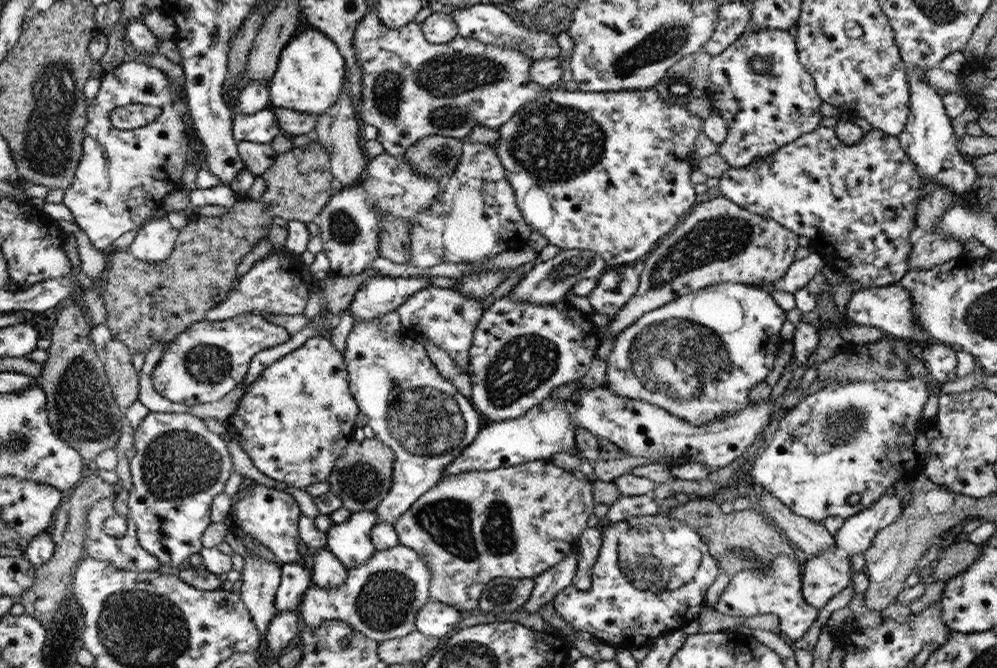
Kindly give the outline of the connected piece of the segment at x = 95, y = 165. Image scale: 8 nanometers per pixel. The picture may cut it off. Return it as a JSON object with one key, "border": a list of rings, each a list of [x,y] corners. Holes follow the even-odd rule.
{"border":[[[127,59],[122,62],[120,66],[116,66],[112,72],[104,75],[100,81],[100,90],[96,93],[94,100],[88,103],[88,124],[85,126],[84,152],[82,153],[80,164],[77,166],[76,178],[69,189],[65,191],[64,201],[61,204],[64,204],[64,207],[71,213],[73,220],[79,226],[80,230],[88,236],[93,248],[102,252],[103,249],[108,248],[115,240],[127,232],[130,232],[130,230],[138,230],[138,228],[141,228],[145,220],[158,209],[160,200],[162,200],[166,194],[181,188],[181,178],[186,174],[184,171],[188,171],[190,167],[196,167],[197,171],[204,169],[206,166],[206,148],[204,144],[202,144],[200,136],[196,133],[196,128],[194,128],[194,122],[187,100],[178,98],[178,90],[170,83],[170,78],[165,71],[159,70],[156,66],[152,67],[146,62]],[[134,103],[157,106],[159,108],[158,118],[154,119],[150,124],[141,126],[140,128],[134,128],[134,130],[118,130],[118,126],[114,120],[117,108]]]}

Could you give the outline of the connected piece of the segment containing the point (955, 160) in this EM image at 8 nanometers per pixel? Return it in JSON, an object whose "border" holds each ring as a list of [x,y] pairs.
{"border":[[[916,66],[906,70],[910,83],[909,115],[906,126],[897,137],[902,150],[910,156],[910,162],[914,162],[915,170],[921,175],[922,181],[938,183],[949,187],[959,196],[964,195],[970,192],[979,175],[973,165],[966,162],[958,152],[954,128],[951,118],[946,114],[941,92],[924,82],[924,71],[928,71],[928,68],[920,70]]]}

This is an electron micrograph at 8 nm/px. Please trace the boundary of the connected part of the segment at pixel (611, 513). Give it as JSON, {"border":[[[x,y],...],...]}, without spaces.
{"border":[[[652,493],[640,496],[620,495],[609,506],[606,516],[610,519],[610,524],[612,524],[628,519],[628,517],[655,515],[658,508],[658,502],[656,502]]]}

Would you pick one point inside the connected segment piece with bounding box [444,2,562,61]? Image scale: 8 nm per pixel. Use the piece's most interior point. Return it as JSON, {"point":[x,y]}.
{"point":[486,22]}

